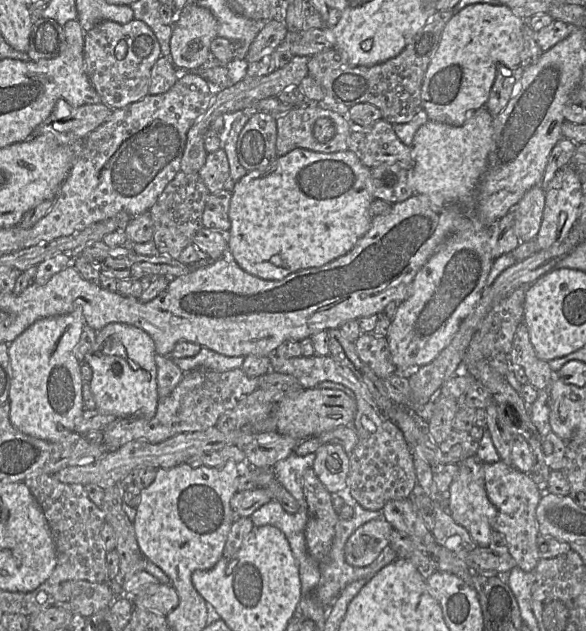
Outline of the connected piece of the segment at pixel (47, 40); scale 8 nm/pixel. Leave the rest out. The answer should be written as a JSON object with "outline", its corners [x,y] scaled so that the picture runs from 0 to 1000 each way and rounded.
{"outline":[[[85,29],[58,30],[51,74],[44,82],[49,97],[87,94],[109,76],[109,46]]]}

